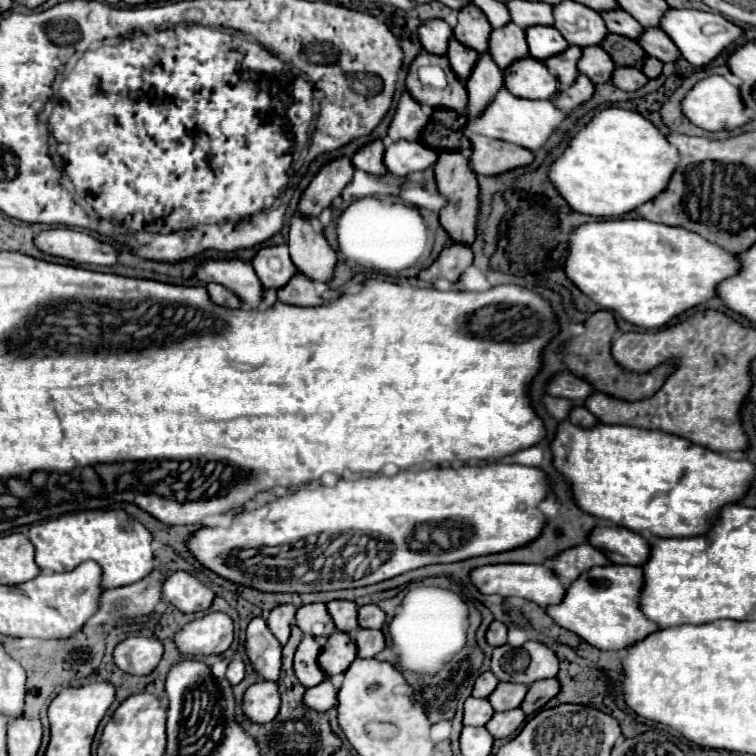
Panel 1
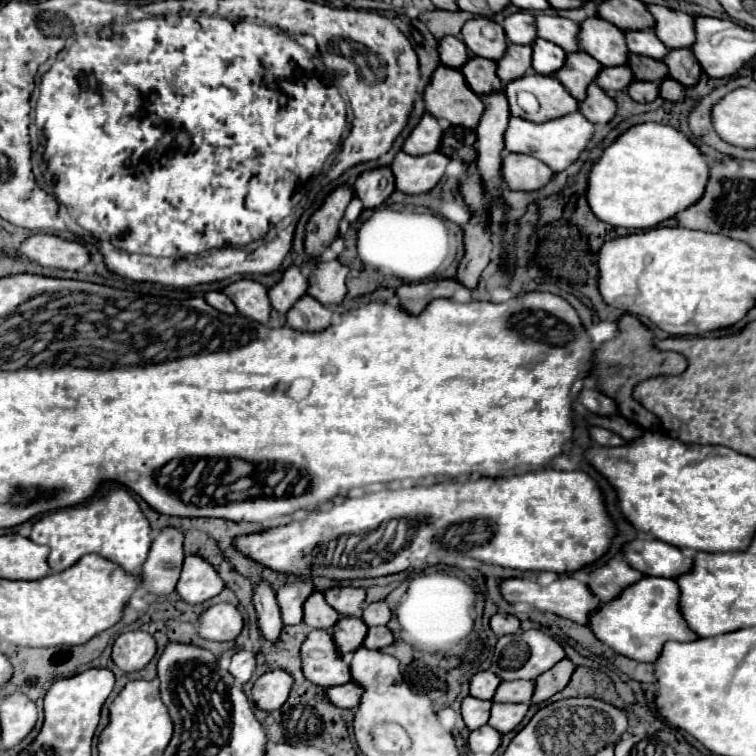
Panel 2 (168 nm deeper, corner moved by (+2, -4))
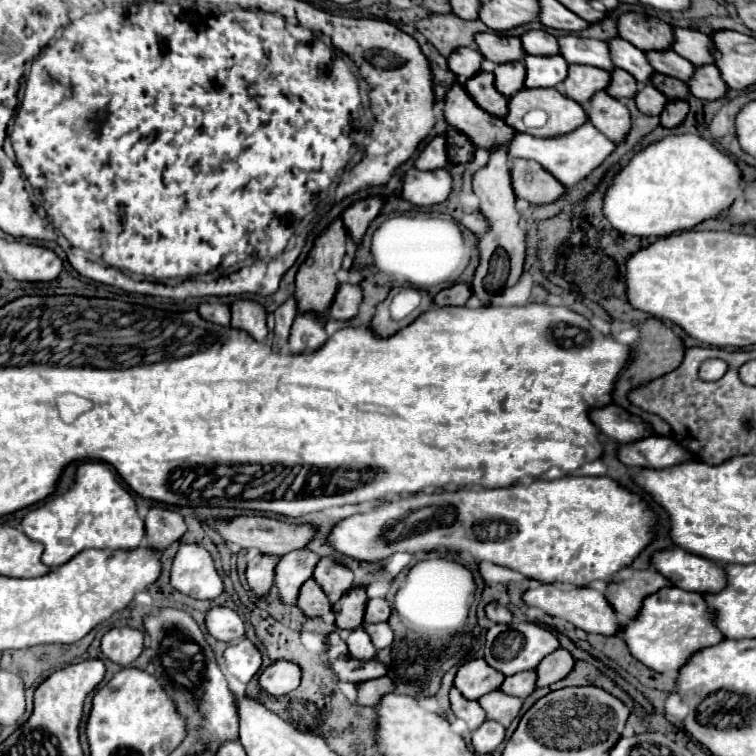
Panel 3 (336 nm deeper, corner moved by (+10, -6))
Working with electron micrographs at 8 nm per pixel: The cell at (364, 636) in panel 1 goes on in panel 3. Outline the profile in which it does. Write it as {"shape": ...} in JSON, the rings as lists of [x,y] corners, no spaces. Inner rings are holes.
{"shape":[[[374,623],[374,625],[364,625],[364,631],[368,631],[372,645],[376,649],[384,649],[392,643],[392,629],[388,623]]]}

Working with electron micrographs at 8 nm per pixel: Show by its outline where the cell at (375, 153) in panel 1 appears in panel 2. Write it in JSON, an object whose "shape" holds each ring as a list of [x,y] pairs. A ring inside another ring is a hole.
{"shape":[[[388,167],[366,171],[354,183],[354,193],[360,197],[364,209],[380,207],[396,189],[394,175]]]}

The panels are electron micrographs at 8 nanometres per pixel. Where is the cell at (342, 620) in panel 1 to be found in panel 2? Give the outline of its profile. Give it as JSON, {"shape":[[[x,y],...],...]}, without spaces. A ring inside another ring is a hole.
{"shape":[[[334,587],[324,591],[324,597],[328,605],[332,605],[340,615],[362,615],[362,603],[366,599],[366,589],[356,589],[356,587]]]}

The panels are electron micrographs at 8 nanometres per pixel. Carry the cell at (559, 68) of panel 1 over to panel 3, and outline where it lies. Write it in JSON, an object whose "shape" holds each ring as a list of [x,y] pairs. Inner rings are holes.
{"shape":[[[570,65],[568,79],[564,79],[564,93],[580,105],[586,105],[596,91],[606,89],[610,73],[592,65]]]}

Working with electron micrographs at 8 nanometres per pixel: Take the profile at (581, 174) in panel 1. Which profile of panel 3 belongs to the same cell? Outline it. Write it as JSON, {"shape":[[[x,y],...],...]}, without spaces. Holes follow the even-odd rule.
{"shape":[[[668,135],[646,145],[640,153],[632,157],[612,179],[604,193],[602,213],[610,225],[628,235],[638,237],[666,237],[676,231],[692,229],[696,223],[718,217],[730,203],[740,195],[740,171],[736,163],[720,149],[716,149],[708,139],[700,135]]]}

